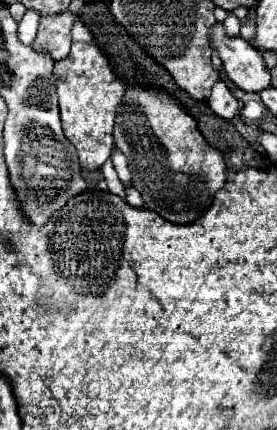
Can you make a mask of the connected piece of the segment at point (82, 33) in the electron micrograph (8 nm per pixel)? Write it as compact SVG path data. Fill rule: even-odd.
M74 21L72 37L74 37L74 41L92 41L92 35L90 35L90 31L84 27L82 21Z

